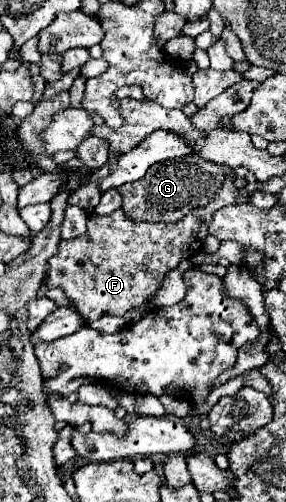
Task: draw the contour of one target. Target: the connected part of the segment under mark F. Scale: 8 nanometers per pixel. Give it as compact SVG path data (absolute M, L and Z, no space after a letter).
M227 174L221 192L207 206L191 210L187 218L175 224L133 222L123 214L123 210L115 210L109 216L91 214L87 232L79 238L63 240L59 244L59 252L49 260L47 286L61 288L89 322L99 320L101 314L123 316L127 310L141 306L153 292L157 292L163 278L175 270L181 260L191 258L199 248L203 248L213 214L223 206L235 204L239 194L235 178Z

